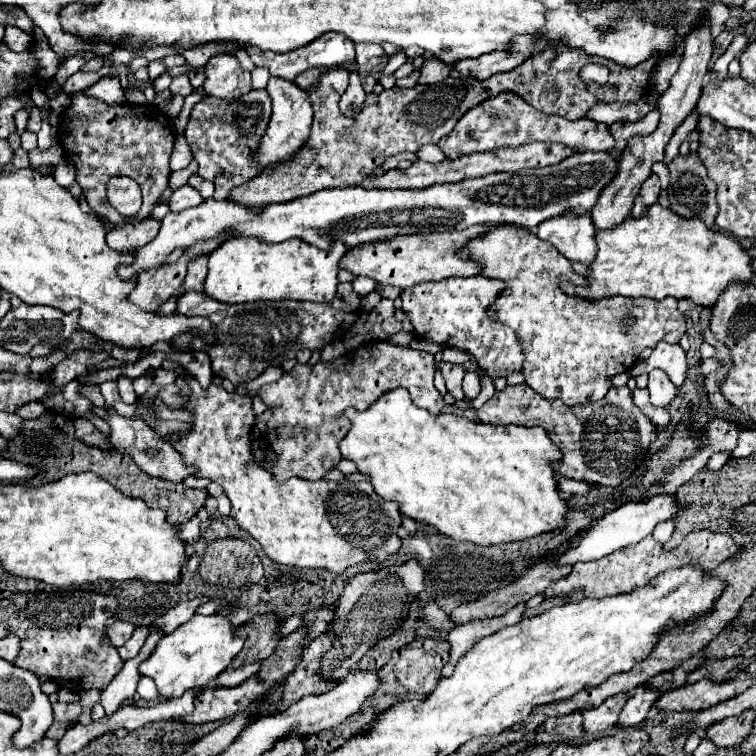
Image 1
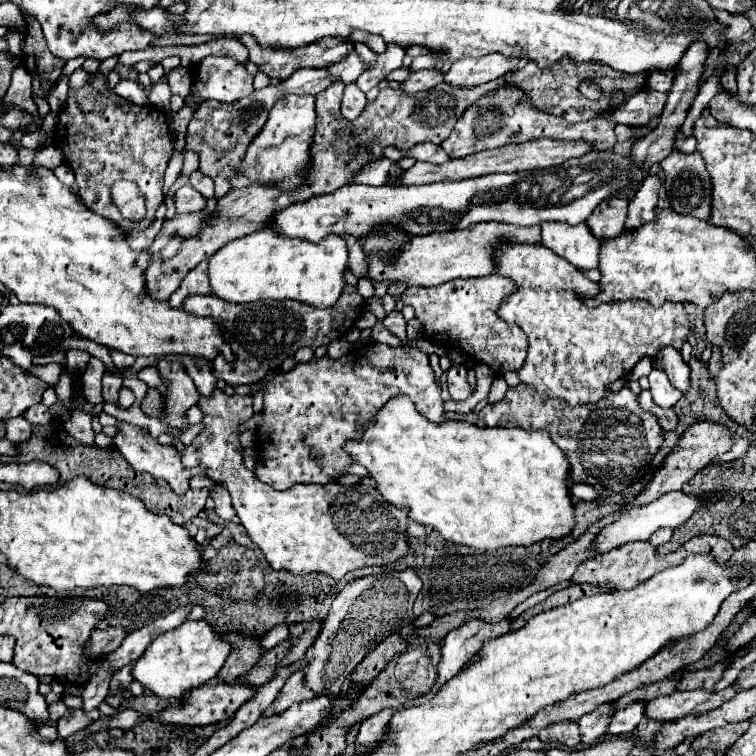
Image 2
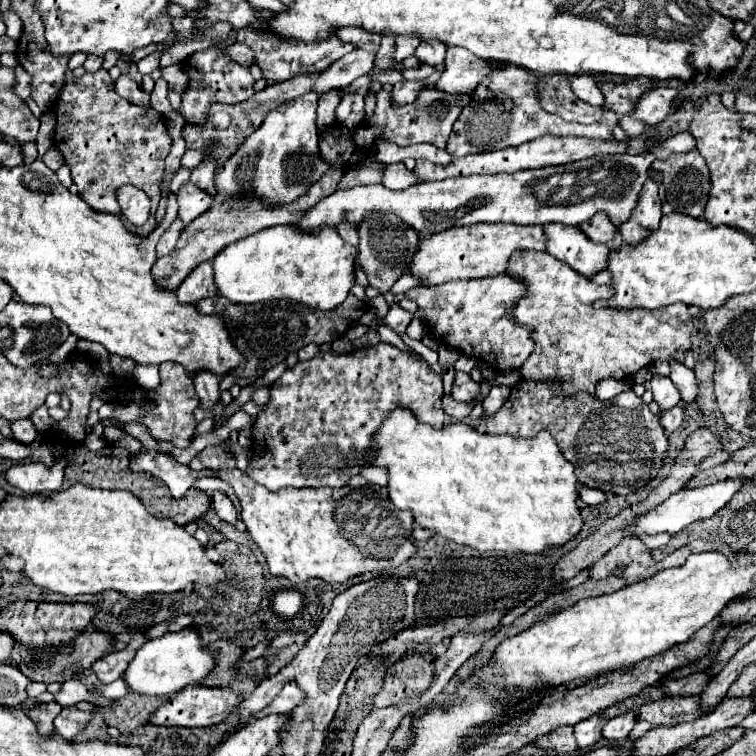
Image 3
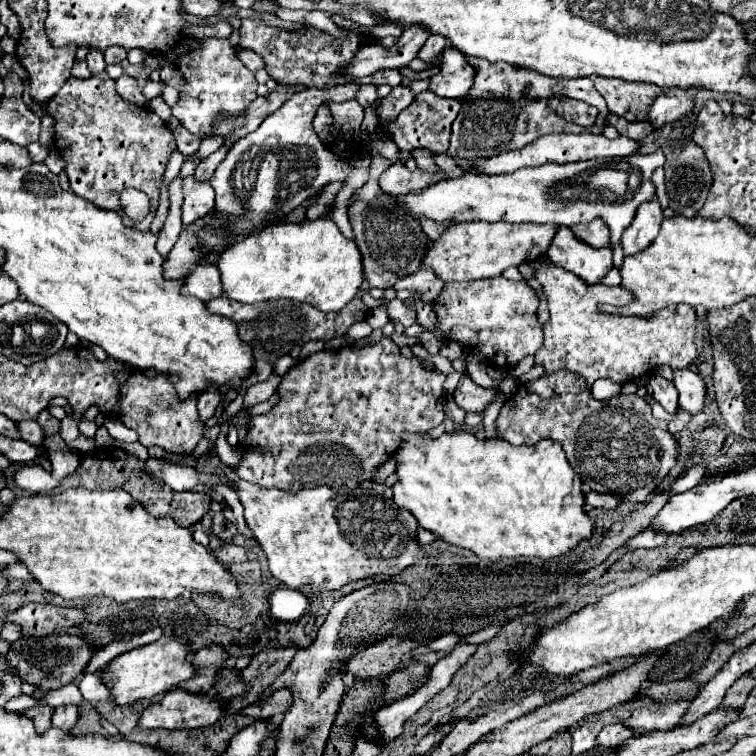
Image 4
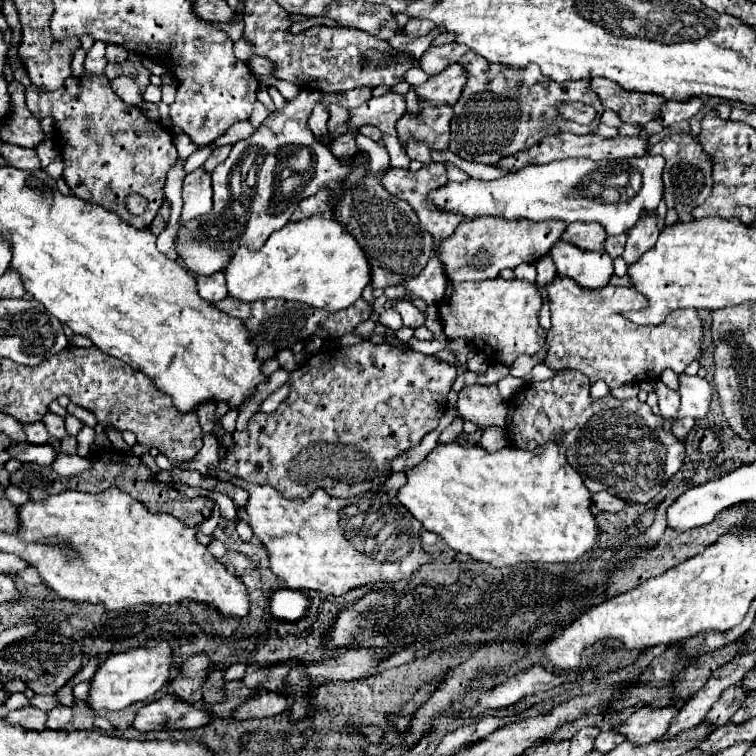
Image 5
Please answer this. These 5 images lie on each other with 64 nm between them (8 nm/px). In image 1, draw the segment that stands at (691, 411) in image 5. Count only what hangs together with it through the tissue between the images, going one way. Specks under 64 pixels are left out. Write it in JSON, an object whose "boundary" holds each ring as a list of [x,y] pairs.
{"boundary":[[[660,342],[660,346],[656,346],[652,350],[652,356],[646,362],[640,362],[640,364],[632,366],[630,374],[636,378],[640,374],[648,374],[654,368],[664,370],[674,386],[682,386],[684,380],[686,380],[686,370],[688,370],[686,354],[684,354],[682,346]]]}

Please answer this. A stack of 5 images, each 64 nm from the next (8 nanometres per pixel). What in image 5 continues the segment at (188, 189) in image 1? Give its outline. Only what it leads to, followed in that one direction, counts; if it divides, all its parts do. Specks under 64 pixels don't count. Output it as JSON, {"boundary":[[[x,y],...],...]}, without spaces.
{"boundary":[[[196,168],[190,174],[186,174],[182,200],[184,200],[182,220],[192,220],[192,218],[208,214],[212,210],[210,174],[204,168]]]}

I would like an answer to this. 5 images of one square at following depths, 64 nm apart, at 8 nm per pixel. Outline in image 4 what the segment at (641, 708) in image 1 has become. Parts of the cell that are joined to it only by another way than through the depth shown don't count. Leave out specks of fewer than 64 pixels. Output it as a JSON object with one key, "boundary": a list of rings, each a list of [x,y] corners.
{"boundary":[[[618,722],[618,724],[608,724],[608,726],[604,726],[602,728],[602,732],[598,734],[598,744],[602,746],[602,748],[618,748],[624,740],[628,740],[628,738],[632,738],[634,734],[632,732],[628,732],[628,728],[624,728],[624,724],[622,722]]]}

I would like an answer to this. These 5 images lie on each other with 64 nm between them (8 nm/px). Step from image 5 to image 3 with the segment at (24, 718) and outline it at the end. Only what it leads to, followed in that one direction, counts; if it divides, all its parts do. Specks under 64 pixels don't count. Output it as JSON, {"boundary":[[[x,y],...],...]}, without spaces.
{"boundary":[[[50,702],[50,704],[40,704],[40,708],[34,708],[34,710],[28,710],[28,716],[32,718],[32,722],[36,724],[38,732],[40,734],[52,734],[54,732],[54,718],[60,714],[62,706],[56,704],[56,702]]]}

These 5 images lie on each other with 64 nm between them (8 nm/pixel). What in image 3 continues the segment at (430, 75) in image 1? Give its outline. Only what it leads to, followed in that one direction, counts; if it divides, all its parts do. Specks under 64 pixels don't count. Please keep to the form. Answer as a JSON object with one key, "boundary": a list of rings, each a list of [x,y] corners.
{"boundary":[[[402,80],[402,82],[394,84],[392,96],[390,96],[392,98],[392,104],[396,104],[396,106],[410,104],[410,102],[416,100],[416,96],[418,96],[420,90],[422,90],[420,82],[406,82],[406,80]]]}

